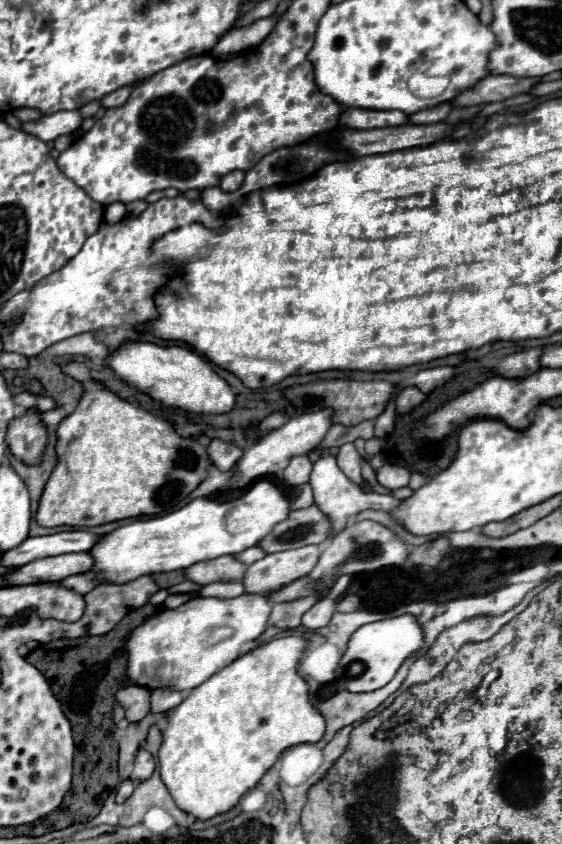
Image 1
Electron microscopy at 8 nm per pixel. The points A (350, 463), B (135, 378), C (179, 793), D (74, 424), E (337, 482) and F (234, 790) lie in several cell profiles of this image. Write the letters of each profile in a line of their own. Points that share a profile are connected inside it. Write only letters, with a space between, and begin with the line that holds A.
A
B
C F
D
E

